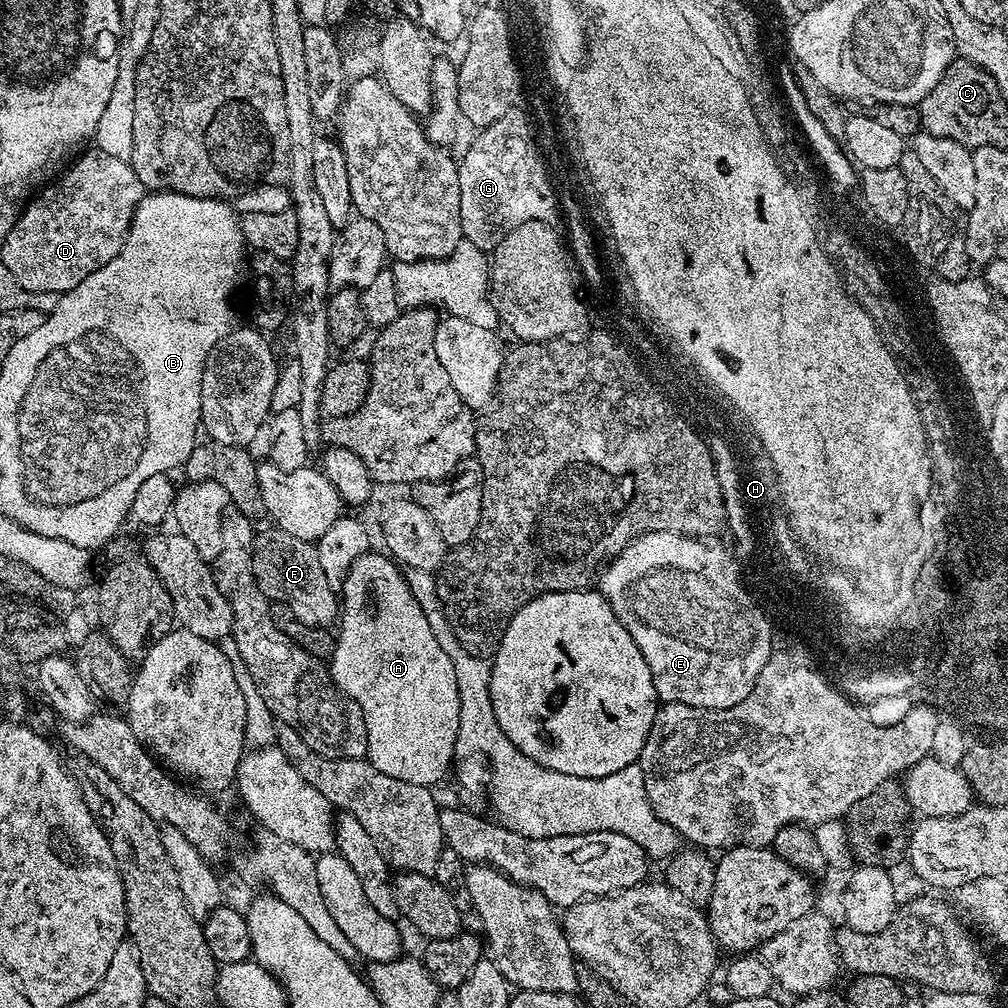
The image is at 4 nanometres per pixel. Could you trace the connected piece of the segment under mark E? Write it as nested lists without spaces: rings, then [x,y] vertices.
[[[648,532],[644,536],[637,536],[635,540],[631,540],[613,559],[616,561],[608,569],[605,567],[598,576],[600,595],[608,600],[608,605],[614,610],[614,614],[622,622],[622,626],[626,626],[630,638],[634,638],[638,650],[642,650],[642,658],[646,658],[646,666],[650,666],[652,671],[654,690],[657,697],[664,704],[685,704],[695,708],[729,708],[730,706],[738,706],[738,702],[742,702],[742,698],[746,694],[750,694],[750,690],[754,690],[758,674],[762,670],[762,666],[766,666],[766,662],[773,650],[773,636],[764,628],[759,626],[740,628],[742,601],[738,594],[738,585],[736,585],[736,568],[734,566],[736,560],[722,545],[716,543],[720,542],[705,542],[700,538],[679,536],[677,532]]]

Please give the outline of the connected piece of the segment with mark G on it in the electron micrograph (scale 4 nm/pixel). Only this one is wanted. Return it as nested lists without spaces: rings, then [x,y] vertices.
[[[514,111],[504,114],[493,124],[479,129],[472,140],[472,145],[458,160],[458,190],[460,191],[460,231],[467,243],[485,250],[497,248],[518,226],[537,220],[543,224],[552,224],[558,214],[558,197],[549,175],[548,165],[540,156],[539,150],[532,152],[524,117],[526,113]]]

